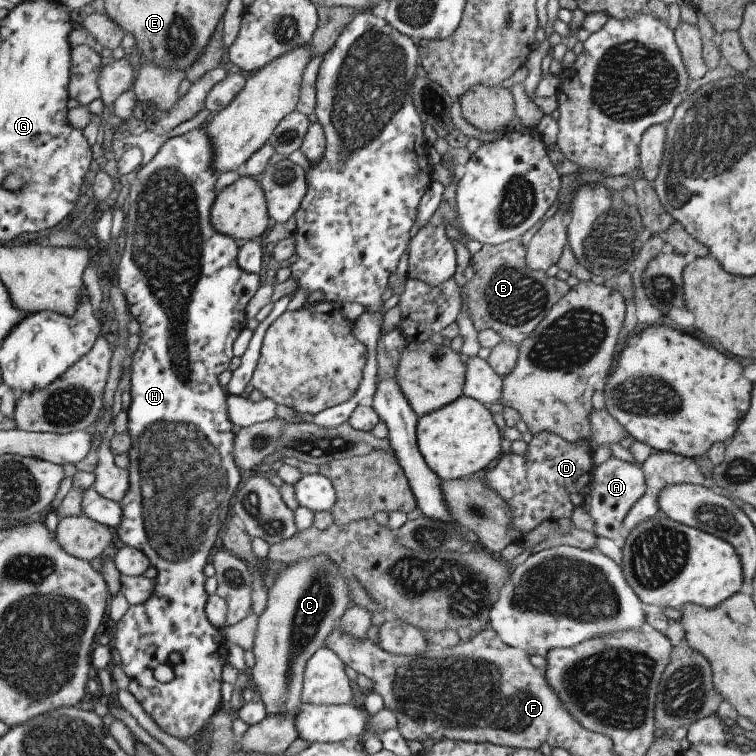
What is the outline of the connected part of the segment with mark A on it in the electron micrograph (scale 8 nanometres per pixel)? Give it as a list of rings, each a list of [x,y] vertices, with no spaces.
[[[609,456],[605,462],[594,468],[591,486],[591,491],[586,492],[585,508],[595,526],[593,534],[596,537],[615,539],[627,511],[645,492],[646,484],[641,465]]]

